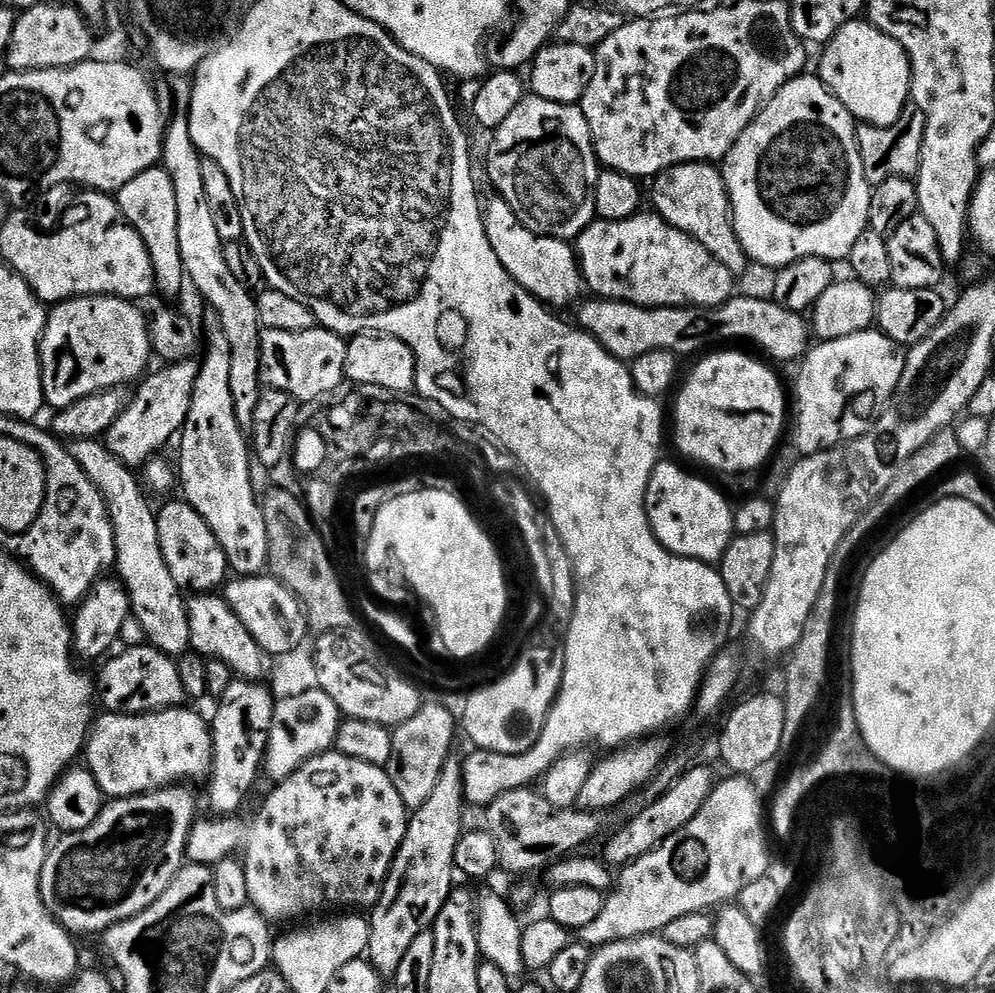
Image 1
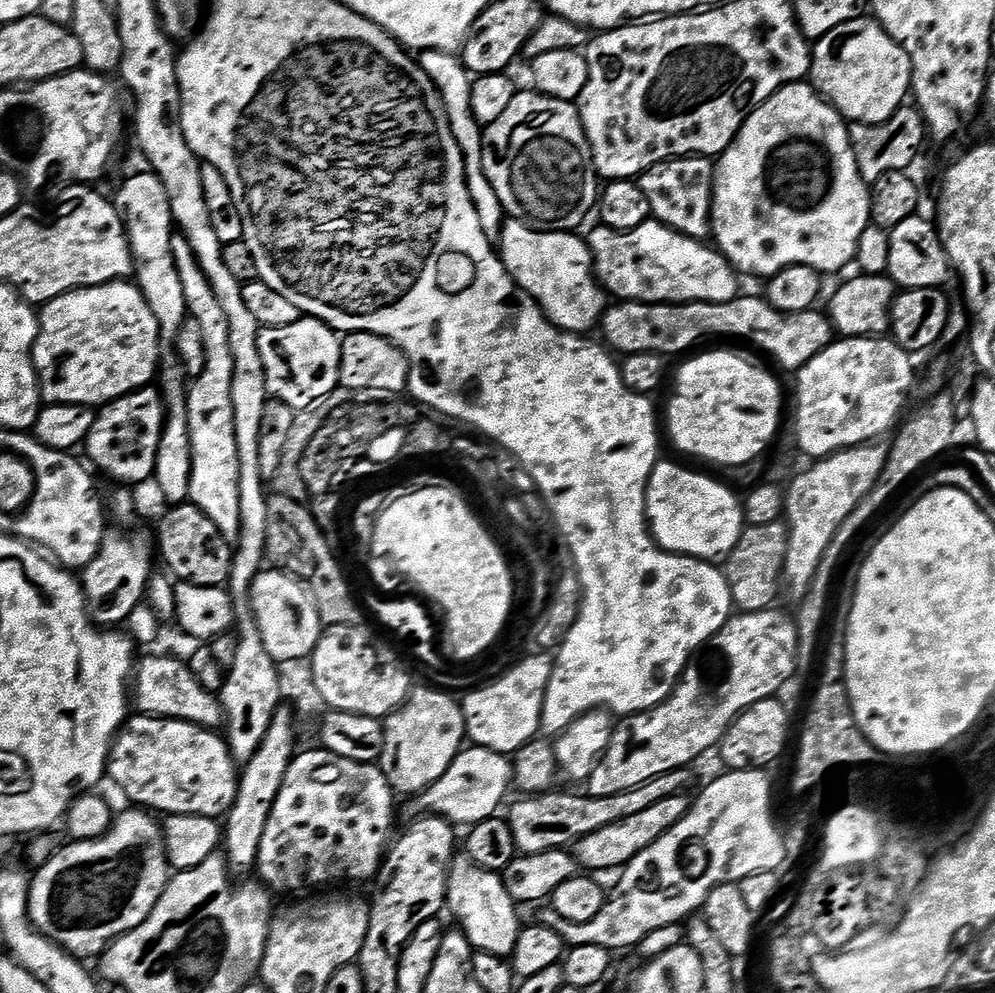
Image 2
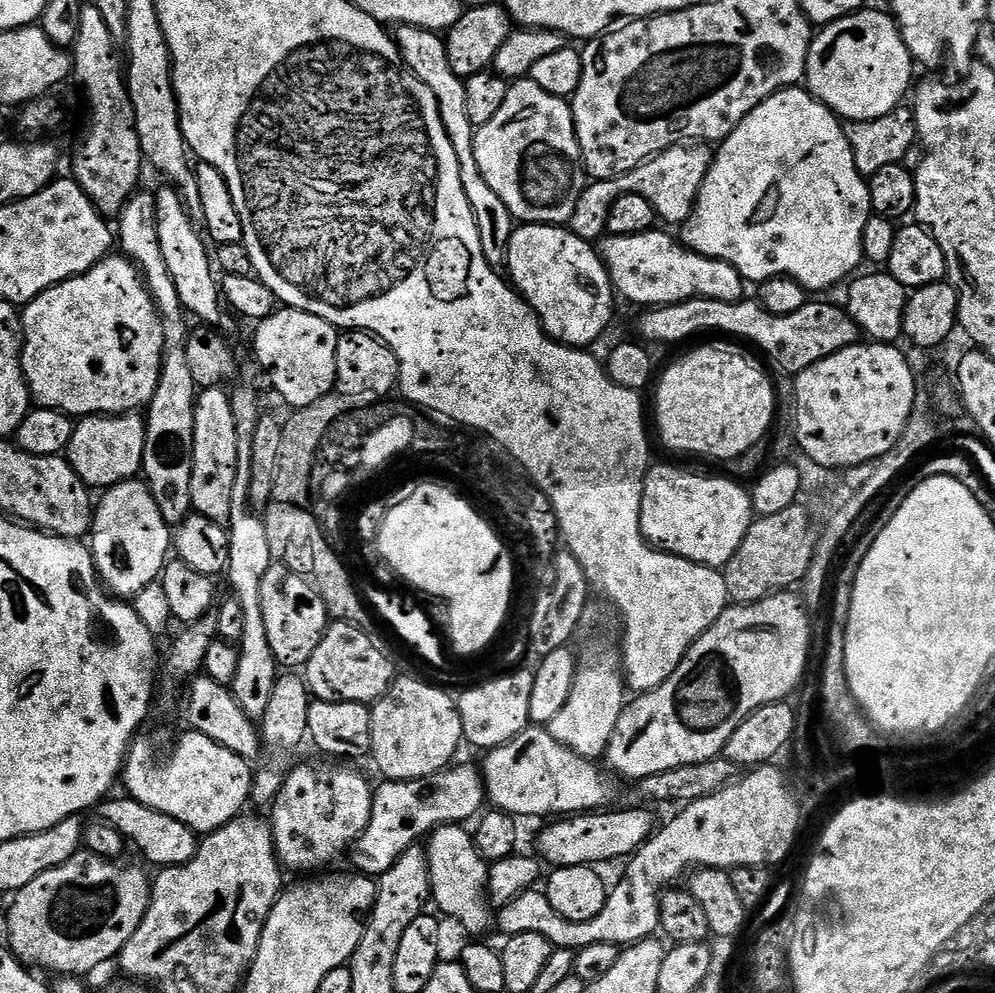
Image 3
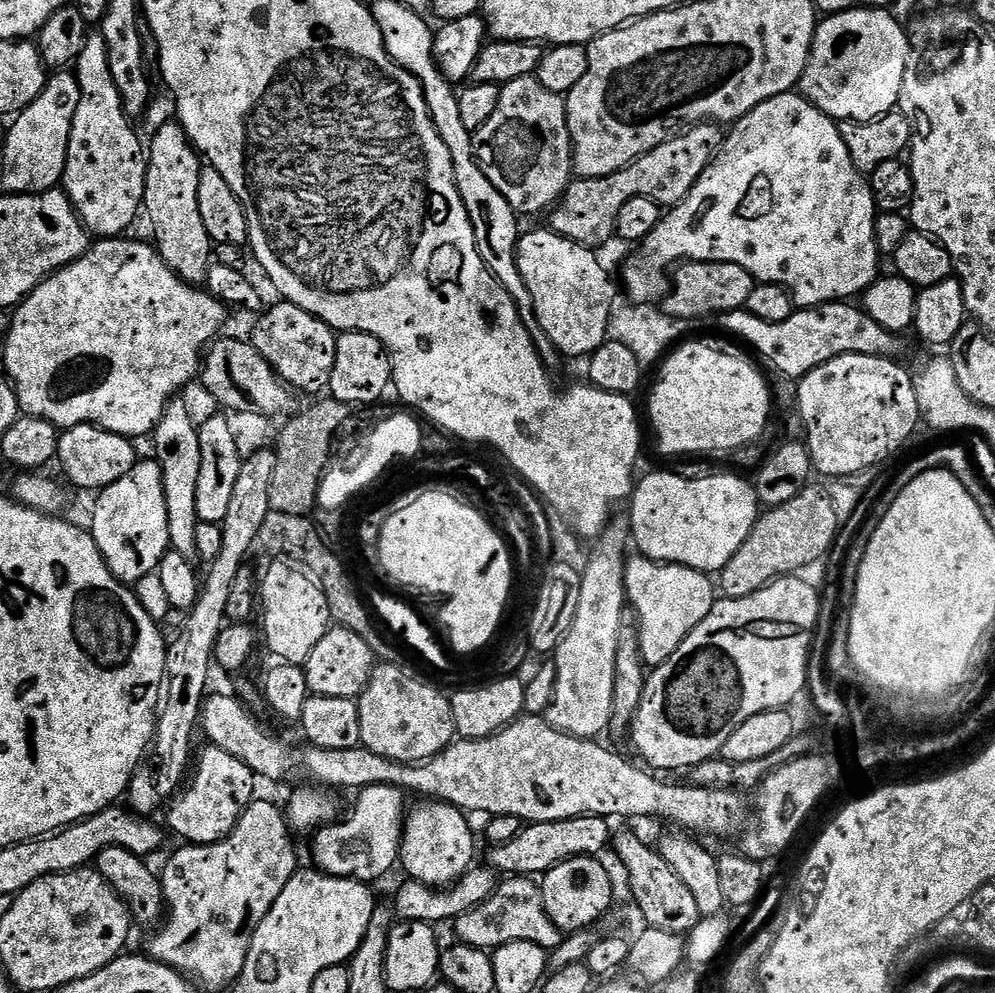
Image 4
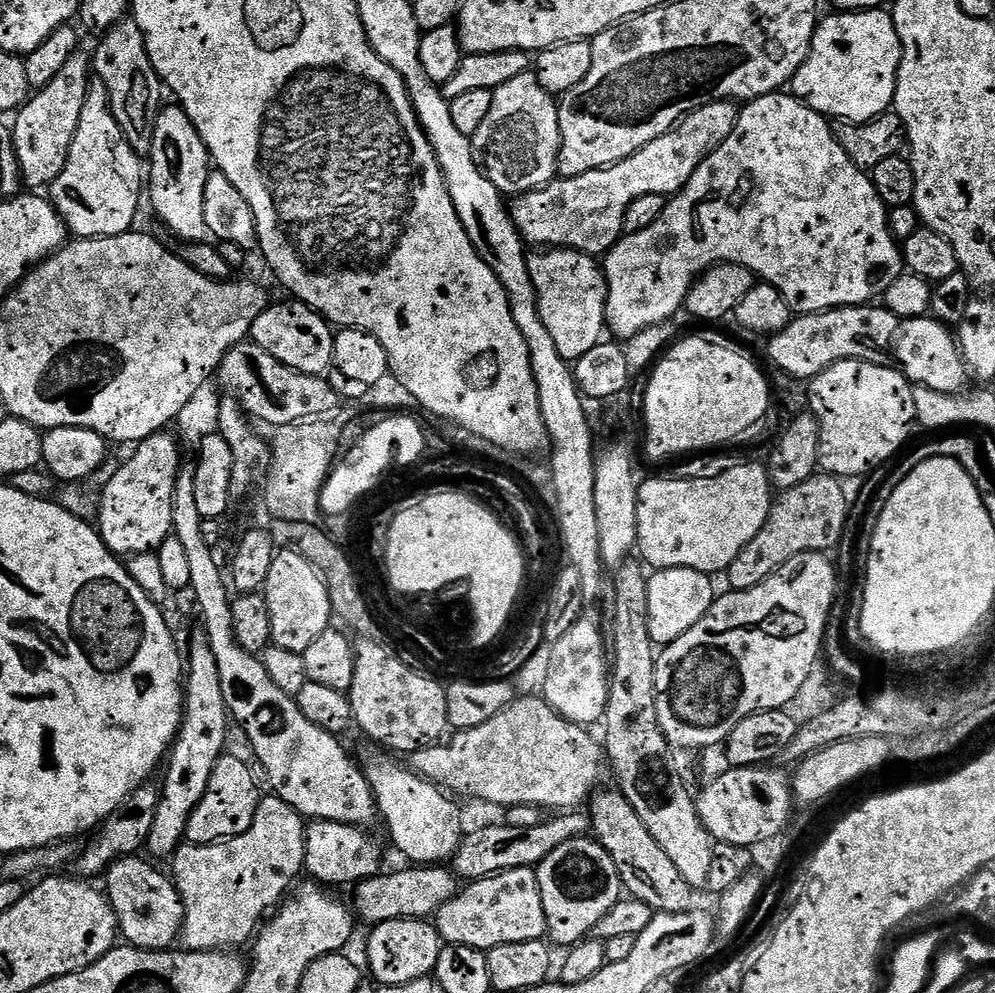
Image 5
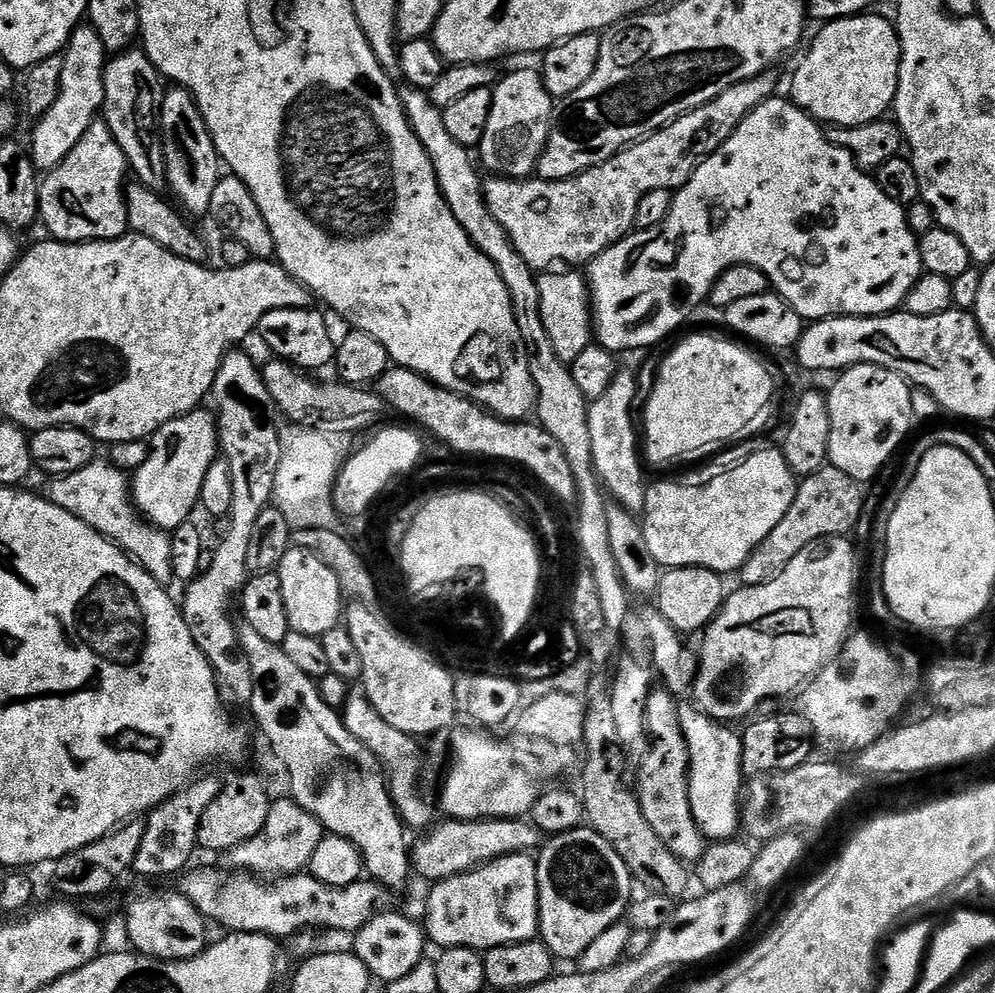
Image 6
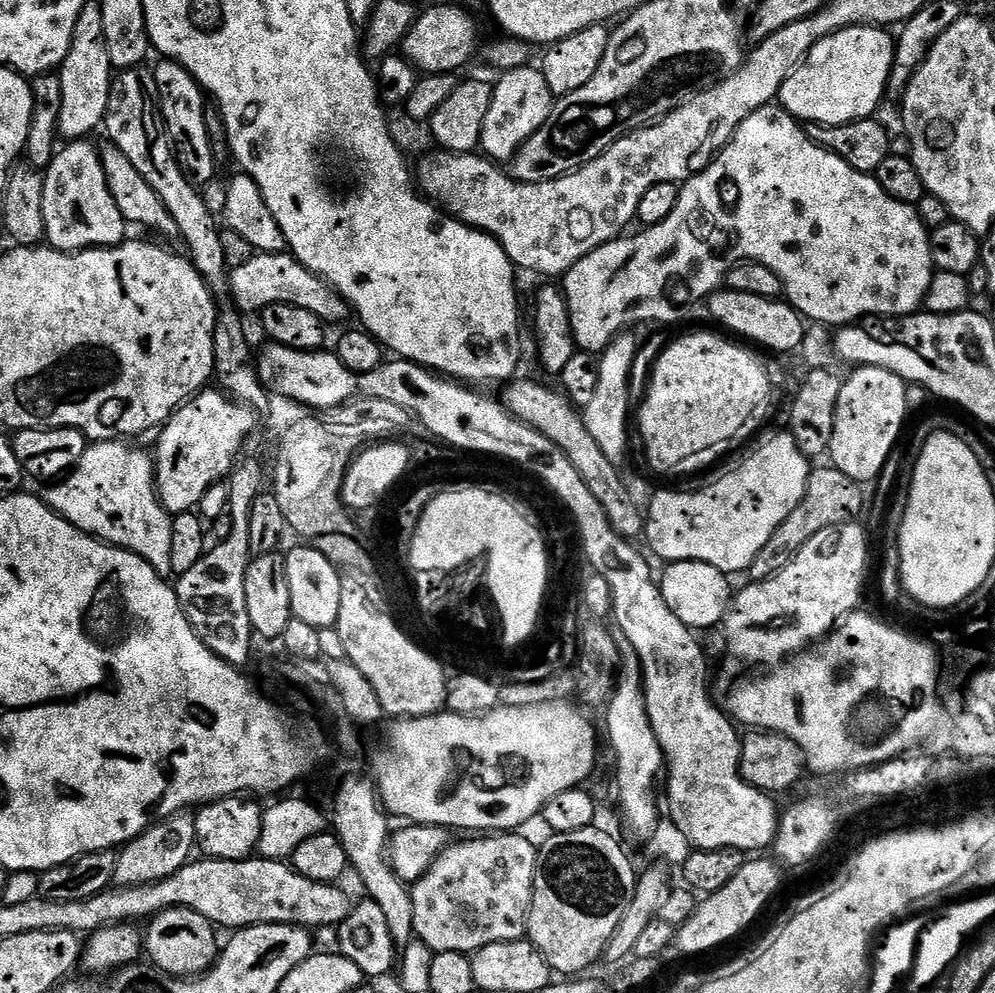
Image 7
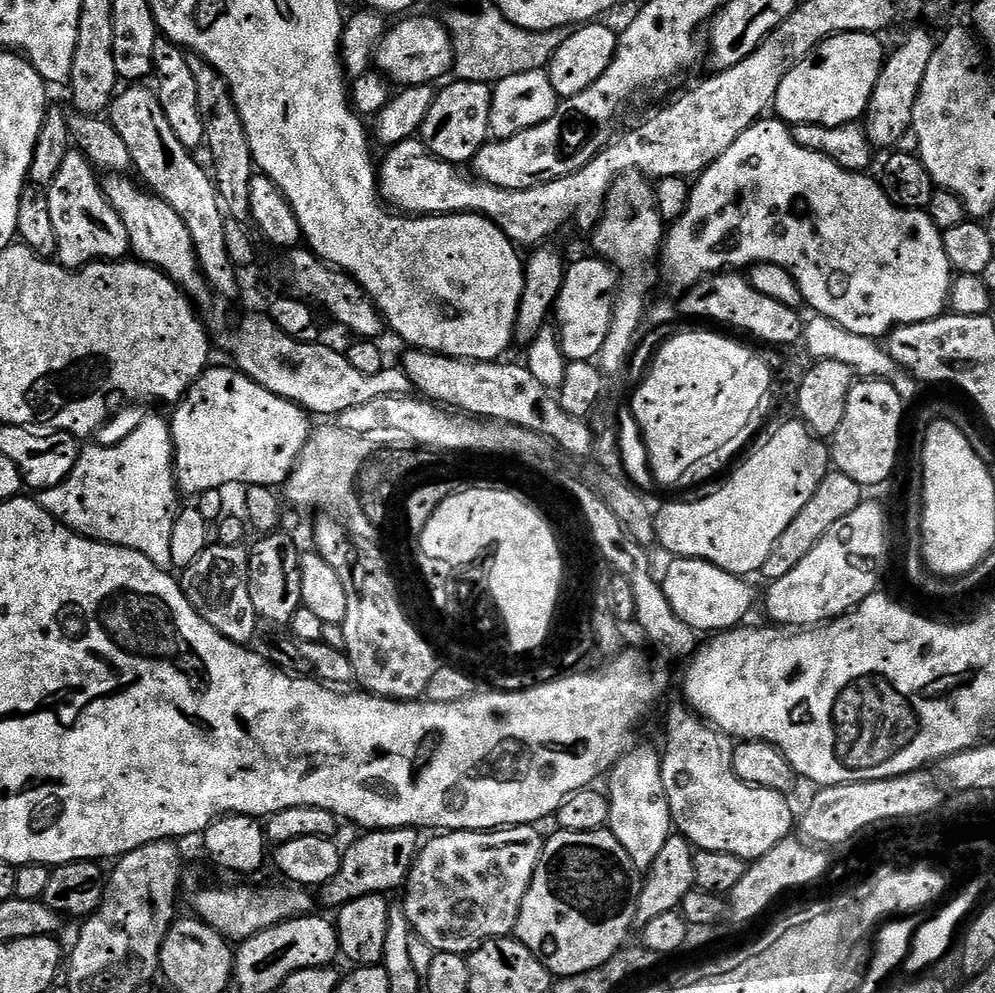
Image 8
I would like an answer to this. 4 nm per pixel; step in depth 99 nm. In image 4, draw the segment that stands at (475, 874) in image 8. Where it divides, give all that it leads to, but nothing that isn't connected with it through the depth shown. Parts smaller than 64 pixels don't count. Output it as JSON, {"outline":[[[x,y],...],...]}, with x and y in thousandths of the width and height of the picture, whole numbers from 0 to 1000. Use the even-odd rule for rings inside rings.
{"outline":[[[530,882],[504,885],[498,891],[496,900],[492,900],[492,904],[488,904],[488,908],[484,908],[482,912],[469,918],[467,922],[458,923],[456,934],[458,934],[457,946],[461,950],[487,957],[497,957],[505,954],[509,949],[521,949],[522,947],[532,947],[541,953],[554,957],[561,954],[568,944],[568,940],[559,934],[559,930],[553,924],[553,920],[549,920],[544,891],[538,885]]]}

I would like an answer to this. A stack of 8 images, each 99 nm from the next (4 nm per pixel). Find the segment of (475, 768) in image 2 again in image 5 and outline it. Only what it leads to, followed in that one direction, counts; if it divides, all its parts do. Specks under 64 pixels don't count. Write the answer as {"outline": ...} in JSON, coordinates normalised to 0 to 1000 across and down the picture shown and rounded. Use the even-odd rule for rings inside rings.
{"outline":[[[320,826],[308,834],[308,860],[306,873],[309,881],[323,891],[351,890],[357,892],[363,886],[379,881],[382,874],[382,850],[369,842],[365,833],[357,830],[341,830],[335,826]]]}

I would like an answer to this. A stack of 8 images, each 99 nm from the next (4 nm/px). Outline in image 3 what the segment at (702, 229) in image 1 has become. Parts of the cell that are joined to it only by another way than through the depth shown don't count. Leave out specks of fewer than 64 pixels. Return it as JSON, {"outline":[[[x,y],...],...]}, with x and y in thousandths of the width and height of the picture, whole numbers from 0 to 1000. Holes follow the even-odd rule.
{"outline":[[[707,144],[681,145],[678,149],[671,149],[660,157],[655,157],[648,165],[642,165],[637,171],[621,179],[592,184],[587,190],[585,199],[581,199],[579,213],[573,223],[574,234],[592,244],[599,244],[599,241],[602,243],[608,237],[611,228],[613,207],[617,207],[617,203],[630,193],[645,195],[645,199],[649,199],[649,203],[657,207],[660,219],[666,225],[668,222],[671,226],[687,227],[697,211],[704,188],[714,171],[717,160],[717,150]]]}

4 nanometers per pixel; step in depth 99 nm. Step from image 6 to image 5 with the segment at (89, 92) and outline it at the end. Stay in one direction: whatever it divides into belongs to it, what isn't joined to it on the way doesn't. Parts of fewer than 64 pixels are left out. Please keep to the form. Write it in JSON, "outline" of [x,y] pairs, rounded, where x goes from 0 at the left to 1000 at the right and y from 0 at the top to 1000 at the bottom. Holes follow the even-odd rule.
{"outline":[[[84,50],[76,51],[62,66],[58,79],[54,79],[45,89],[39,90],[15,114],[16,125],[12,129],[12,138],[16,144],[16,154],[20,160],[20,175],[29,190],[47,190],[62,175],[78,123],[82,119],[82,109],[86,103],[90,78],[94,73],[94,60]]]}

